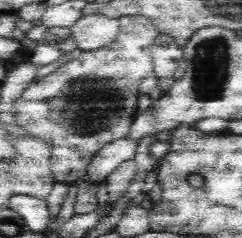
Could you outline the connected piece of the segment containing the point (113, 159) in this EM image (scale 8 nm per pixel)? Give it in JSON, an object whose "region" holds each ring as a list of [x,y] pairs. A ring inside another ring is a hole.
{"region":[[[120,137],[112,143],[108,143],[106,147],[100,149],[100,153],[96,155],[96,159],[92,159],[90,167],[88,167],[88,183],[90,185],[98,185],[104,183],[116,169],[120,169],[120,165],[124,161],[134,161],[136,157],[136,149],[140,145],[140,137]]]}

